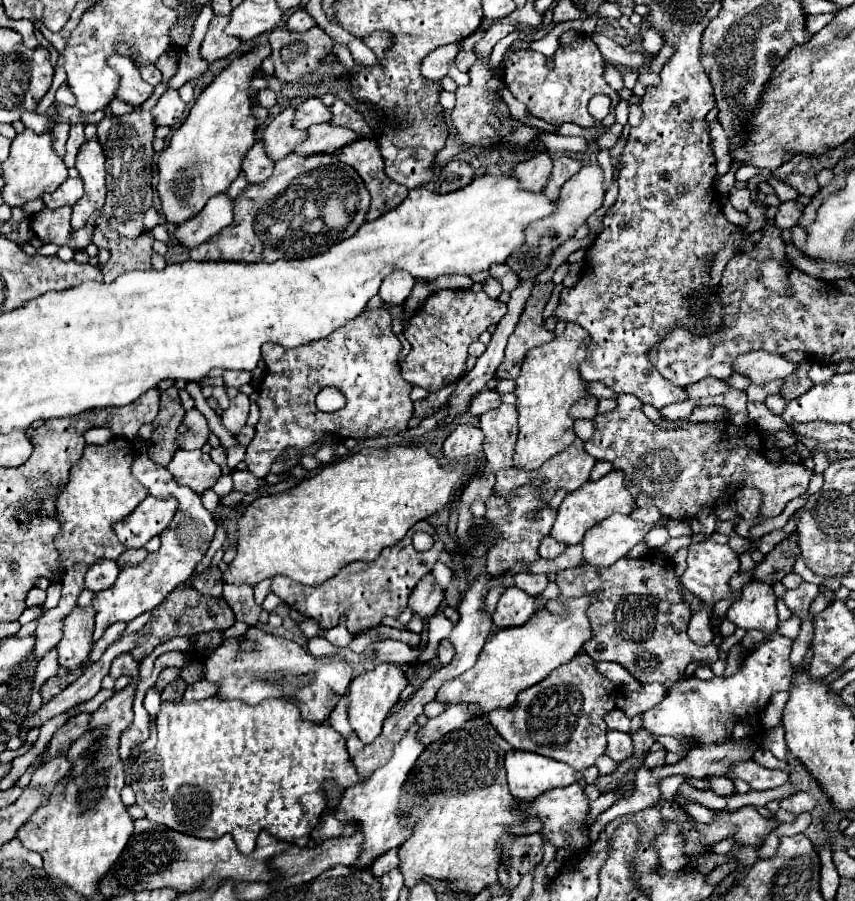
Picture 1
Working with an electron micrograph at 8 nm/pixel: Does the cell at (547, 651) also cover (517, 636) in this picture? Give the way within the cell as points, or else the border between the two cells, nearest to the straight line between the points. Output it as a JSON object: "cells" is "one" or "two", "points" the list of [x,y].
{"cells":"one","points":[[532,645]]}

